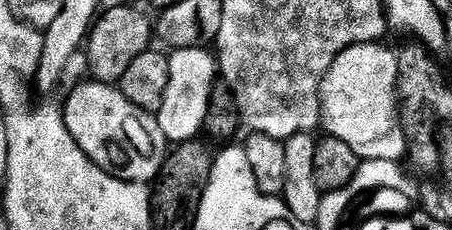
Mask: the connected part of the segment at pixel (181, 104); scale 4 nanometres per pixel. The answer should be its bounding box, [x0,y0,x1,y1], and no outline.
[157,47,216,141]

